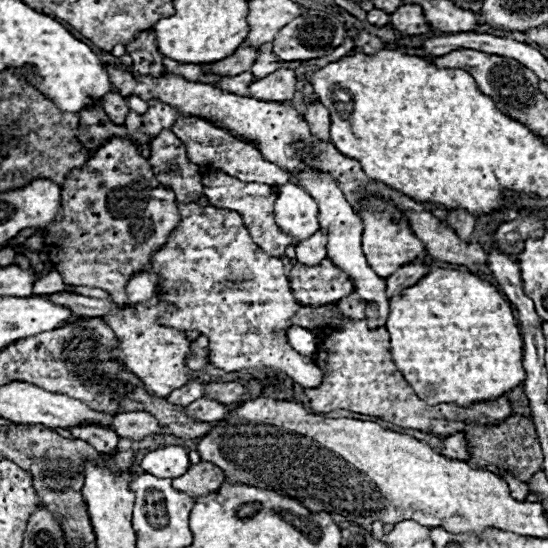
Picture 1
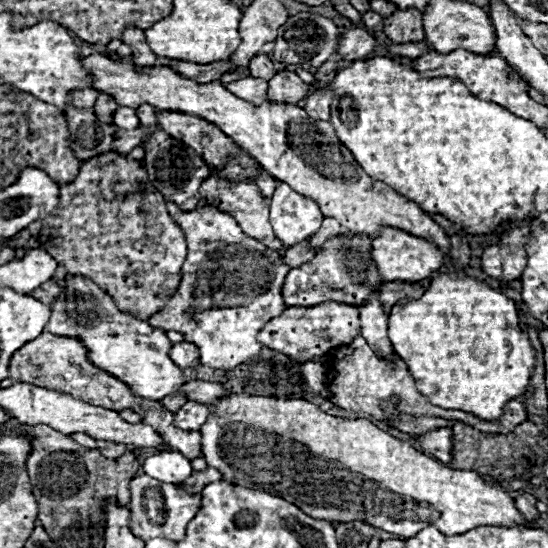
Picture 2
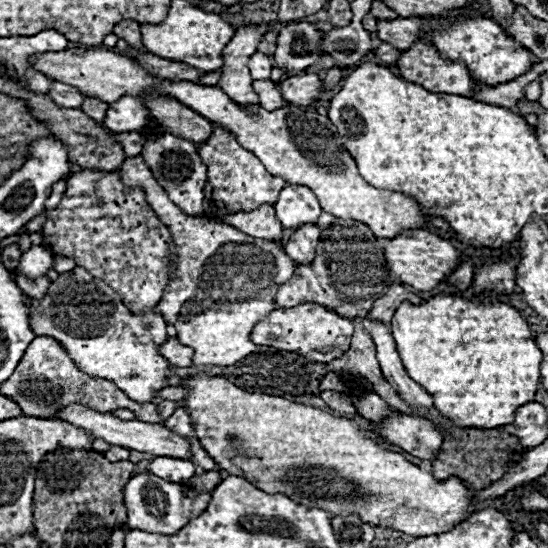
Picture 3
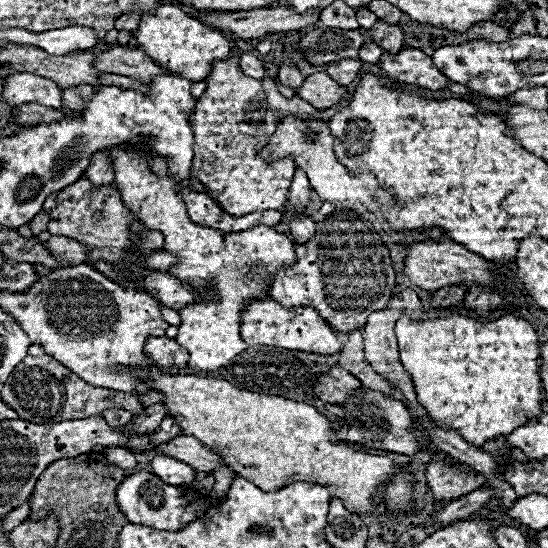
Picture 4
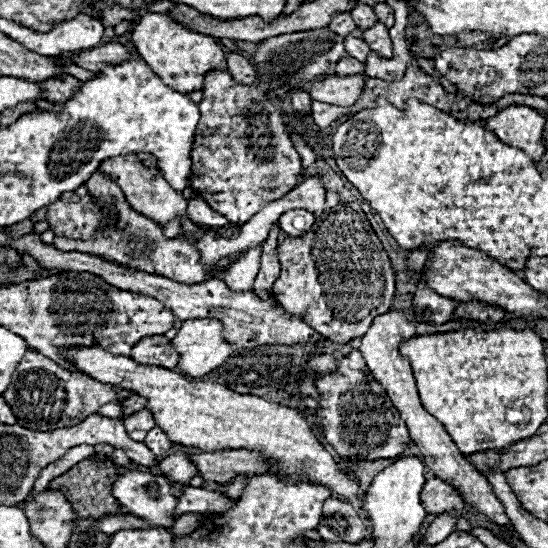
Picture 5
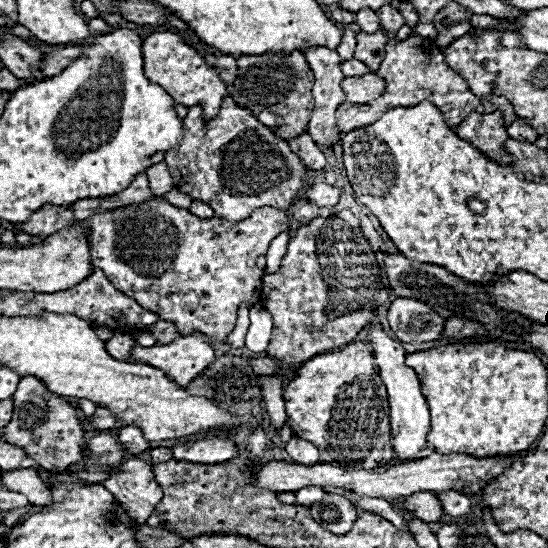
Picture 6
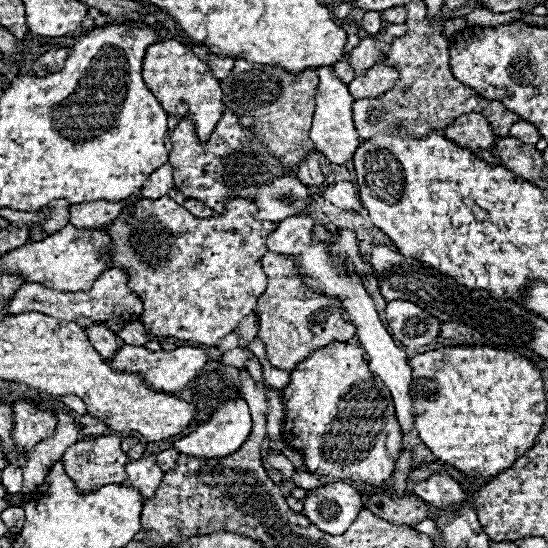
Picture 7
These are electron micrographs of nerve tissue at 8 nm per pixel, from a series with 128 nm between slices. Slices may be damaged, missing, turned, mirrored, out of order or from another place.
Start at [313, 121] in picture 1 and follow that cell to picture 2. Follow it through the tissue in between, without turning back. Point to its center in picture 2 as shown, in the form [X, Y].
[318, 106]

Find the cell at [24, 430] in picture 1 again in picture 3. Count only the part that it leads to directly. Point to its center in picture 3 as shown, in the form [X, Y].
[79, 497]

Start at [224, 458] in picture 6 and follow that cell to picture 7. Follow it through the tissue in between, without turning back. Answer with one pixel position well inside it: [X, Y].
[227, 430]

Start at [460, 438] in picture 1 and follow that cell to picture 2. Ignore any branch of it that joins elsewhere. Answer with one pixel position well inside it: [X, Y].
[440, 443]

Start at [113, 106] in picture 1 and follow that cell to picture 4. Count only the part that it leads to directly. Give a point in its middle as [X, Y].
[75, 99]

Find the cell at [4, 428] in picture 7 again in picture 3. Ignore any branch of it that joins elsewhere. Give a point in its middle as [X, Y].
[0, 408]

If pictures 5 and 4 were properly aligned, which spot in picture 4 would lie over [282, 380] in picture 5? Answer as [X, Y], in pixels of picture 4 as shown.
[282, 380]

